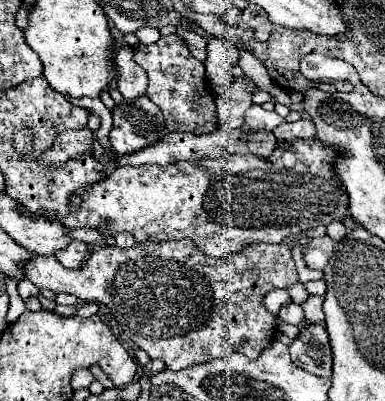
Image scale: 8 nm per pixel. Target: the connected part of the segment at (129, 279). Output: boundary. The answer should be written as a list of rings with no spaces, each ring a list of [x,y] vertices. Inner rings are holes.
[[[190,238],[172,242],[140,242],[132,248],[102,244],[92,250],[88,262],[78,270],[68,270],[58,264],[54,256],[36,256],[26,262],[18,262],[24,278],[40,290],[52,290],[54,294],[66,292],[80,300],[104,302],[114,318],[120,322],[126,336],[142,348],[150,358],[166,362],[170,370],[190,368],[194,364],[212,362],[234,350],[256,358],[268,342],[276,336],[276,316],[264,306],[262,298],[270,288],[290,288],[298,282],[298,272],[290,254],[292,242],[280,244],[250,244],[238,254],[226,258],[206,256]]]

